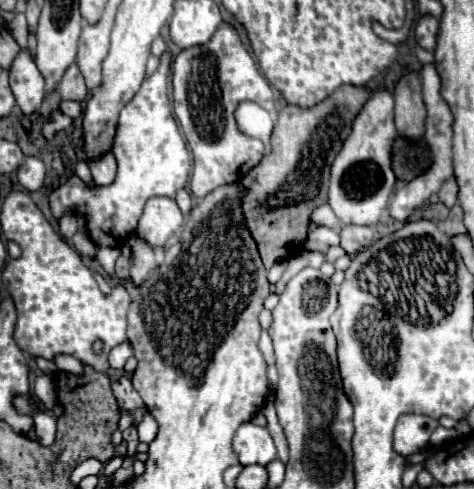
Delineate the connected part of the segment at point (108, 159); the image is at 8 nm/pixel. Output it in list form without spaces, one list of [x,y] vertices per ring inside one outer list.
[[[108,150],[102,156],[96,156],[90,160],[90,170],[92,170],[92,178],[96,184],[106,186],[112,184],[114,176],[116,176],[116,160],[114,154]]]

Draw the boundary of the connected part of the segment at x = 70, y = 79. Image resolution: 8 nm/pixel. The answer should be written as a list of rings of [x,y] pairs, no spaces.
[[[72,64],[72,66],[66,70],[66,74],[64,74],[64,78],[62,78],[60,86],[58,86],[58,94],[60,94],[62,100],[82,102],[82,100],[86,98],[88,90],[86,90],[86,86],[84,86],[84,78],[80,78],[80,70],[78,70],[76,64]]]

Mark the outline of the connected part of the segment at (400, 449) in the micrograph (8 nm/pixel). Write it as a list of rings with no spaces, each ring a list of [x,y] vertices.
[[[402,414],[394,430],[394,450],[402,456],[416,454],[420,448],[428,446],[430,434],[434,432],[436,426],[438,422],[430,416]]]

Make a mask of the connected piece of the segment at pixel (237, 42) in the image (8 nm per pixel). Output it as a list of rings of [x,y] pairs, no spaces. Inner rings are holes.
[[[226,22],[218,26],[208,44],[186,48],[172,60],[172,82],[174,112],[194,154],[190,190],[196,198],[204,198],[216,186],[238,182],[262,160],[264,144],[256,138],[242,136],[234,120],[234,110],[242,100],[258,100],[264,110],[274,112],[274,94],[244,48],[238,30]]]

